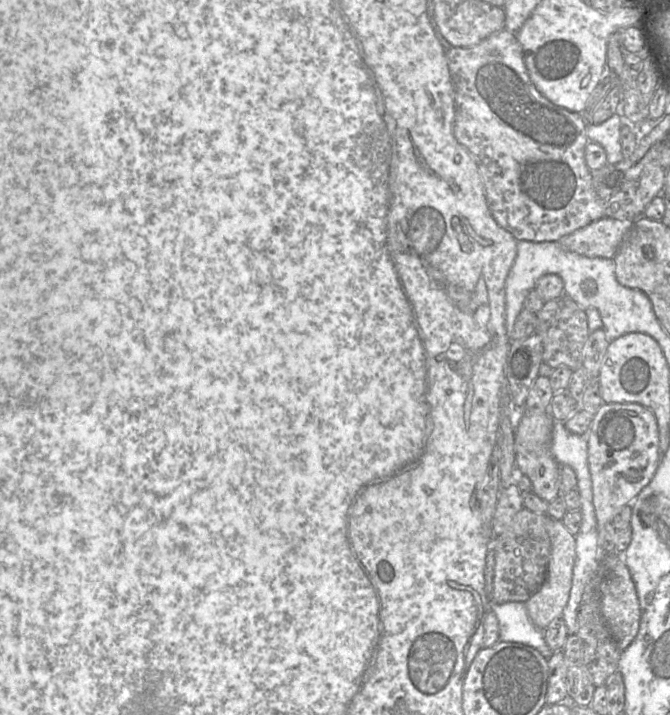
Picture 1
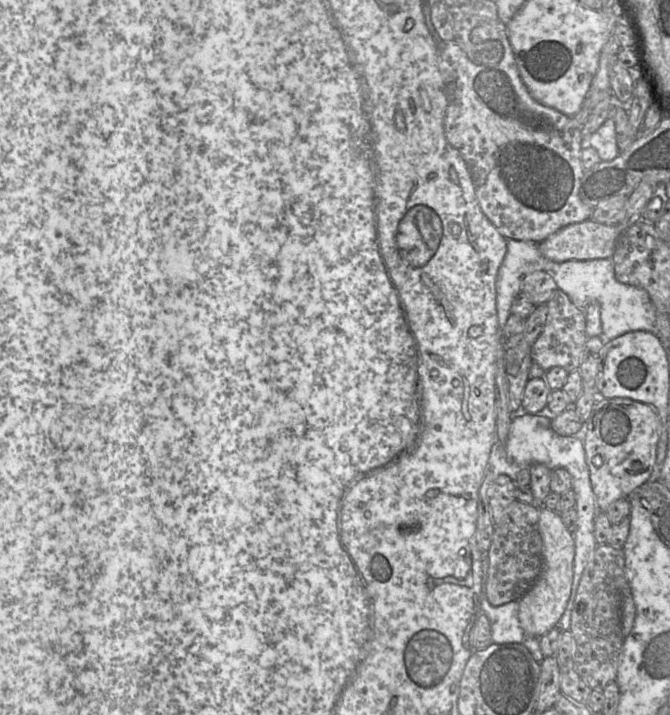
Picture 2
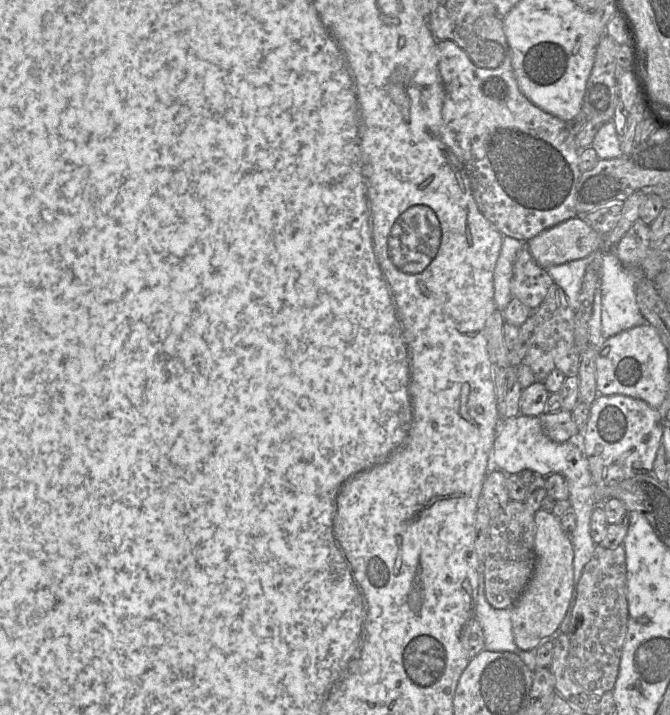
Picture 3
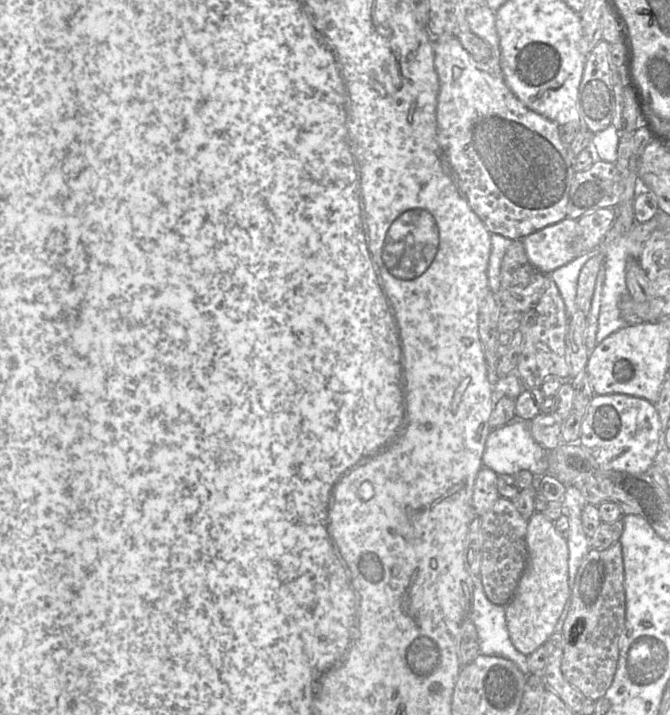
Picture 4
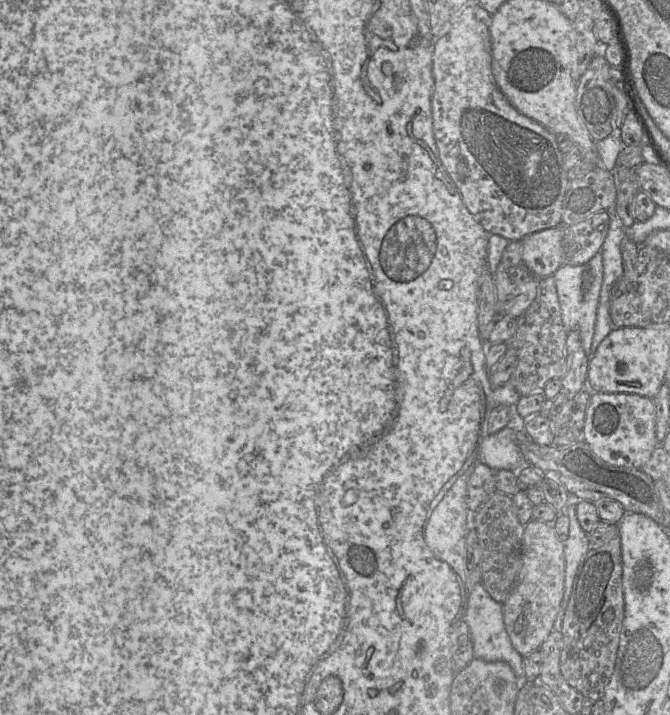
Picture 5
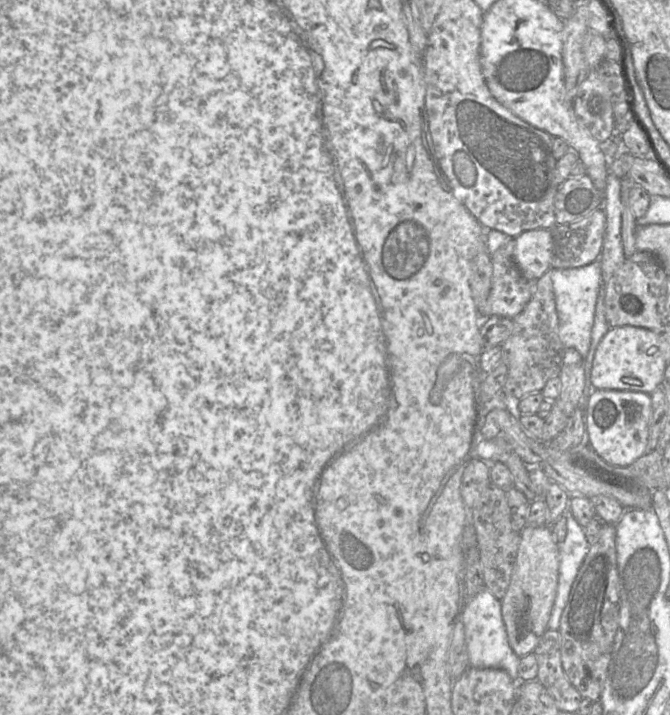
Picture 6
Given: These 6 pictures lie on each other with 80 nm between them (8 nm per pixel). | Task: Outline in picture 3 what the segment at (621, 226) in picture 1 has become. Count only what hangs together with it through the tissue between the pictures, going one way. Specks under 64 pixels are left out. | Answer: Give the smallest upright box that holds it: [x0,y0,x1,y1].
[524,217,603,269]

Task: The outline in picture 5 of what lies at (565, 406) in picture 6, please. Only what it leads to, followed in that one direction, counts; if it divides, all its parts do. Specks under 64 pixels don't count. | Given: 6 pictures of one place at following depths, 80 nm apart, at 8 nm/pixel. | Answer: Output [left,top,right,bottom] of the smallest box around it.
[561,330,589,397]

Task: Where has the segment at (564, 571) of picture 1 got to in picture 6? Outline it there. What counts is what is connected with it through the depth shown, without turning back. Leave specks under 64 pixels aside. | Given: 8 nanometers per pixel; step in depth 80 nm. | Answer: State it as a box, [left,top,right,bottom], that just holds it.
[501,526,559,658]

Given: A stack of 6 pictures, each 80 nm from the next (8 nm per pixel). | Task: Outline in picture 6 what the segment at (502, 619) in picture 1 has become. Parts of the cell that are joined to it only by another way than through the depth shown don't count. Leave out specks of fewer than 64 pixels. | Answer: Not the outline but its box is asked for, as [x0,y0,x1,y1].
[462,589,520,681]

